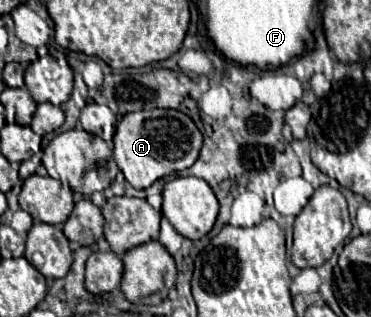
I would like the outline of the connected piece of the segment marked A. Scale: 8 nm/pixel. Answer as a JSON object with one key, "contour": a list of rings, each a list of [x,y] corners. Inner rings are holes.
{"contour":[[[150,109],[126,113],[116,125],[114,159],[134,189],[146,189],[156,179],[168,177],[196,163],[202,149],[202,133],[196,123],[176,109]]]}

